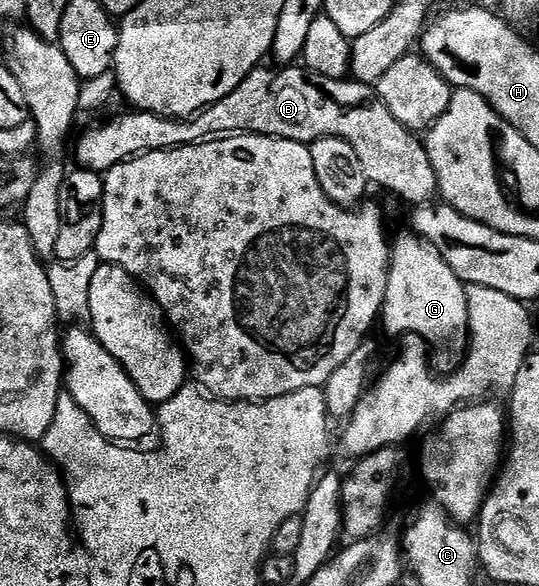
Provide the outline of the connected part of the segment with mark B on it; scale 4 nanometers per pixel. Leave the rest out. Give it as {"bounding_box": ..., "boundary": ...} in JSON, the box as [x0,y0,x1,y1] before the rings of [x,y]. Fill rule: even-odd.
{"bounding_box":[76,67,438,207],"boundary":[[[281,67],[273,68],[274,70],[265,68],[252,69],[247,79],[243,79],[243,83],[239,83],[239,87],[231,91],[231,95],[223,95],[219,103],[208,105],[206,109],[188,119],[128,111],[129,113],[123,114],[122,117],[111,118],[106,125],[97,125],[94,129],[87,130],[77,141],[76,164],[82,169],[89,169],[92,173],[104,175],[111,167],[144,153],[198,145],[200,141],[212,141],[222,135],[254,133],[260,137],[282,137],[307,146],[324,137],[338,137],[351,143],[352,149],[359,155],[370,186],[377,188],[378,185],[389,193],[398,193],[403,200],[410,201],[410,206],[413,207],[432,202],[438,196],[435,167],[431,167],[431,159],[425,150],[424,140],[414,130],[403,127],[403,123],[399,123],[399,119],[395,119],[395,115],[387,111],[383,99],[374,86],[352,79],[344,81],[327,79],[318,73],[310,73],[304,67]]]}

